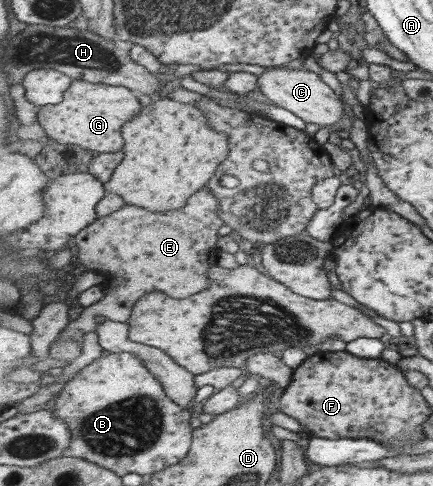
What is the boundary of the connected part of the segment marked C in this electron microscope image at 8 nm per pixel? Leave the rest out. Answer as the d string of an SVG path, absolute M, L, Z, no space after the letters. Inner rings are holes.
M287 66L270 67L258 76L258 86L264 96L305 123L317 124L319 127L331 126L337 124L345 116L339 95L335 94L335 90L329 84L325 84L321 76L315 72L287 68Z

